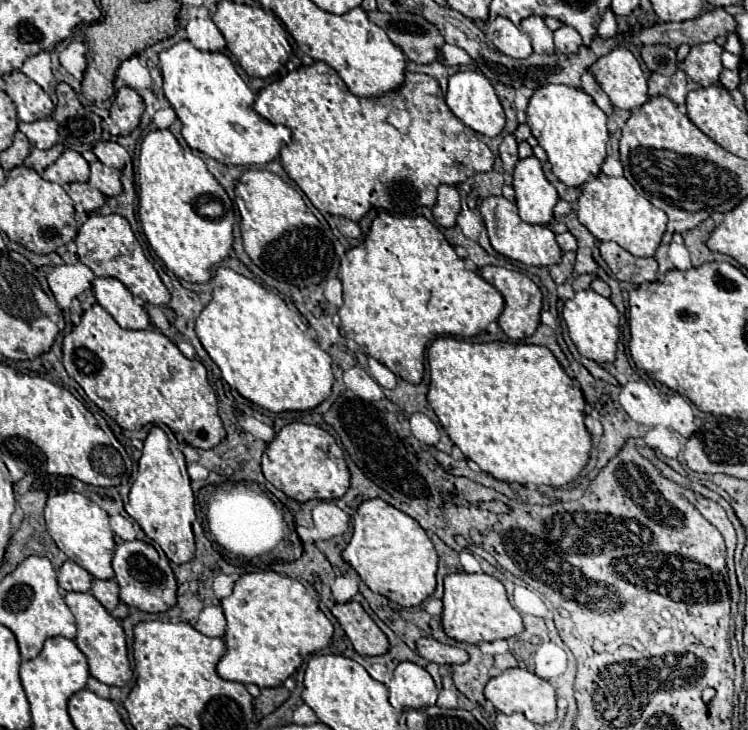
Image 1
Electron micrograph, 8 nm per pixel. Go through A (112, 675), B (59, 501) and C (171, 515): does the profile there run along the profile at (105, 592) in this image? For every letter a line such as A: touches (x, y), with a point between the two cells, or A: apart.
A: touches (99, 602)
B: touches (103, 579)
C: apart

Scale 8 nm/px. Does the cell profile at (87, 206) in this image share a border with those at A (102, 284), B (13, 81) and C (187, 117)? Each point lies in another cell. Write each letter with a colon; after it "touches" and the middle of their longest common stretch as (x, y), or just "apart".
A: apart
B: apart
C: apart

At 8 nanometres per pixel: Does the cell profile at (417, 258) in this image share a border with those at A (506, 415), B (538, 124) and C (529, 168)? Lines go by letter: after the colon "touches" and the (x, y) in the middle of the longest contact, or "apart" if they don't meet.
A: touches (446, 335)
B: apart
C: apart

